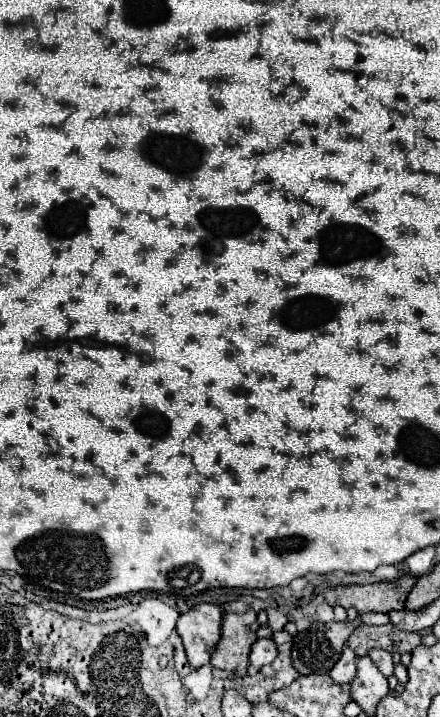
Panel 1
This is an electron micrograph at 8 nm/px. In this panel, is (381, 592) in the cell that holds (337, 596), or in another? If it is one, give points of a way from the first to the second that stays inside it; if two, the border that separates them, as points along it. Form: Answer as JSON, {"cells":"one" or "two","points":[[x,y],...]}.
{"cells":"one","points":[[359,595]]}

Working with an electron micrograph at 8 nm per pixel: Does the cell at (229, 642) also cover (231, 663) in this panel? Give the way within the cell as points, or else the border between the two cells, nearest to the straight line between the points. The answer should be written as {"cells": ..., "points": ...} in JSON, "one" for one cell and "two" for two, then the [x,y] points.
{"cells":"one","points":[[228,653]]}

